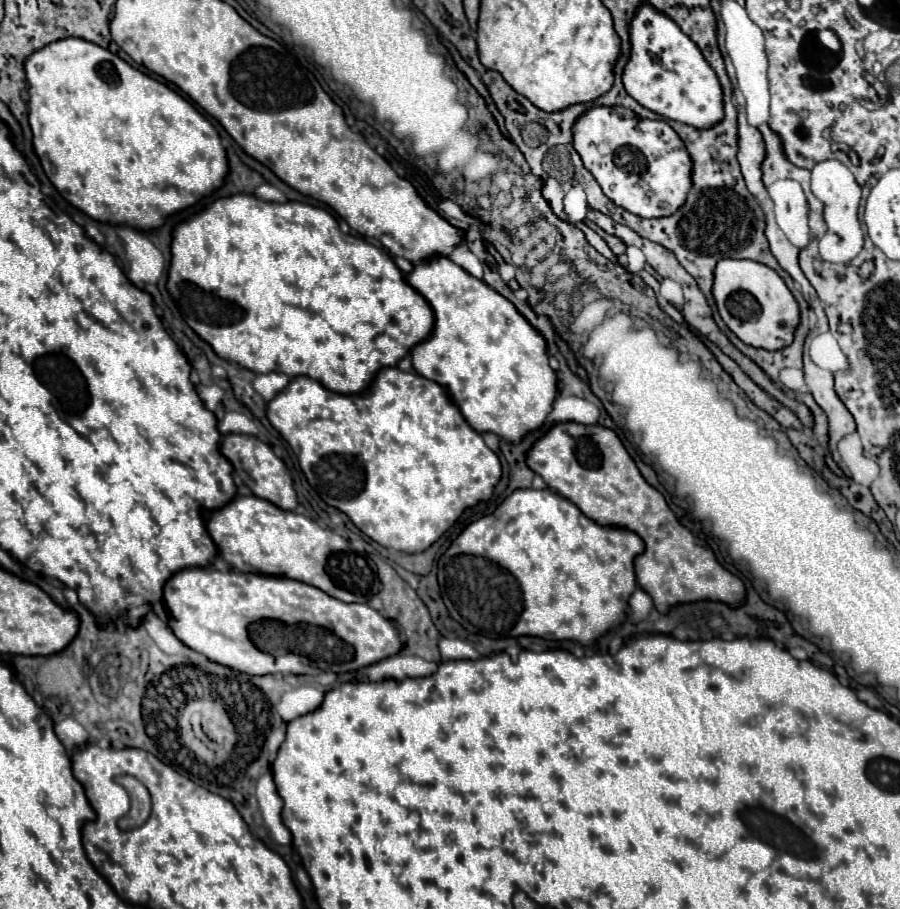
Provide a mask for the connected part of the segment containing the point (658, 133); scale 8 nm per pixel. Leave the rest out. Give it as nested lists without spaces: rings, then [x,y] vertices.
[[[593,106],[575,120],[573,146],[583,166],[599,182],[603,194],[617,206],[641,218],[659,218],[669,216],[669,212],[675,212],[685,202],[691,184],[691,160],[685,152],[685,144],[665,120],[647,120],[623,106]]]

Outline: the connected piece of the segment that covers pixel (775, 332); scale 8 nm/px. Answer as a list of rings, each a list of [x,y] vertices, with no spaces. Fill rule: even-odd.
[[[723,258],[717,262],[713,274],[715,274],[713,298],[719,316],[741,342],[753,348],[777,350],[785,348],[785,344],[793,340],[793,330],[799,324],[799,306],[775,270],[755,260]],[[755,306],[757,306],[757,320],[755,320]]]

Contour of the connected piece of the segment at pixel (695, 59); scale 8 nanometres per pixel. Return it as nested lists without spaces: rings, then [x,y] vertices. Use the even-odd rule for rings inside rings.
[[[643,2],[629,22],[631,56],[623,70],[623,84],[643,108],[695,128],[709,128],[723,116],[721,84],[699,48],[661,10]]]

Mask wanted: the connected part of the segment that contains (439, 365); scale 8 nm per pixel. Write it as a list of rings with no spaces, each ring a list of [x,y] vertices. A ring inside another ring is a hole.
[[[433,256],[425,262],[413,264],[413,270],[405,274],[405,280],[429,302],[435,314],[429,338],[415,344],[409,352],[415,372],[443,386],[449,398],[459,406],[465,420],[477,432],[493,432],[507,442],[519,442],[529,430],[539,428],[557,394],[557,378],[549,366],[543,336],[507,298],[491,290],[483,280],[469,276],[447,256]]]

